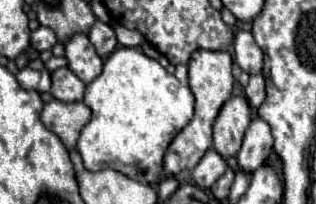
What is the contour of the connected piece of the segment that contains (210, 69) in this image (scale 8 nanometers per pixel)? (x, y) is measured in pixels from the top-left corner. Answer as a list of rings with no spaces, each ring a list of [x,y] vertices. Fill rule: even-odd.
[[[198,48],[192,52],[190,64],[188,64],[188,80],[190,90],[196,98],[196,112],[190,124],[172,140],[166,158],[164,158],[164,172],[166,174],[178,174],[180,170],[192,170],[204,152],[212,146],[212,124],[222,108],[222,104],[232,96],[234,88],[234,76],[232,76],[232,56],[224,50],[204,50]]]

